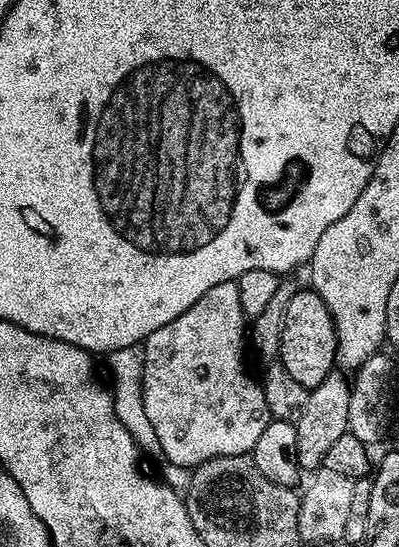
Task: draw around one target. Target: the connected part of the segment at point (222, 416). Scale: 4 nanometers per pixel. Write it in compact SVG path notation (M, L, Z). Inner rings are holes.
M237 281L228 283L216 283L212 291L200 295L184 315L172 319L172 323L164 323L160 331L152 331L144 342L144 375L142 376L142 390L144 391L144 411L148 414L148 420L152 423L152 431L156 431L156 439L162 448L161 456L167 457L169 464L174 467L197 467L206 461L211 461L224 455L250 455L253 454L256 442L260 440L260 434L264 427L268 427L271 415L268 403L265 402L265 391L263 386L250 378L250 373L246 370L246 353L248 357L248 318L240 305L240 291Z

